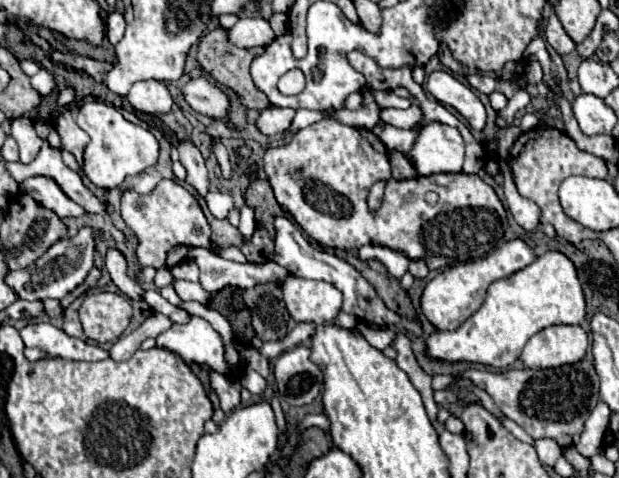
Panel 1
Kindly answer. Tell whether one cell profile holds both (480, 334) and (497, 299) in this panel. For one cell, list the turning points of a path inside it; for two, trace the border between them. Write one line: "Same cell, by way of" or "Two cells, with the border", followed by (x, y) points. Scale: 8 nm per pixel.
Same cell, by way of (503, 310)

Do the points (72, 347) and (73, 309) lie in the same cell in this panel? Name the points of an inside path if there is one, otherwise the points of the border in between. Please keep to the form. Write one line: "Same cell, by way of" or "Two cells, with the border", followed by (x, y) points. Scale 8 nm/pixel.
Two cells, with the border (60, 325), (64, 332), (66, 332), (66, 334), (72, 336)

